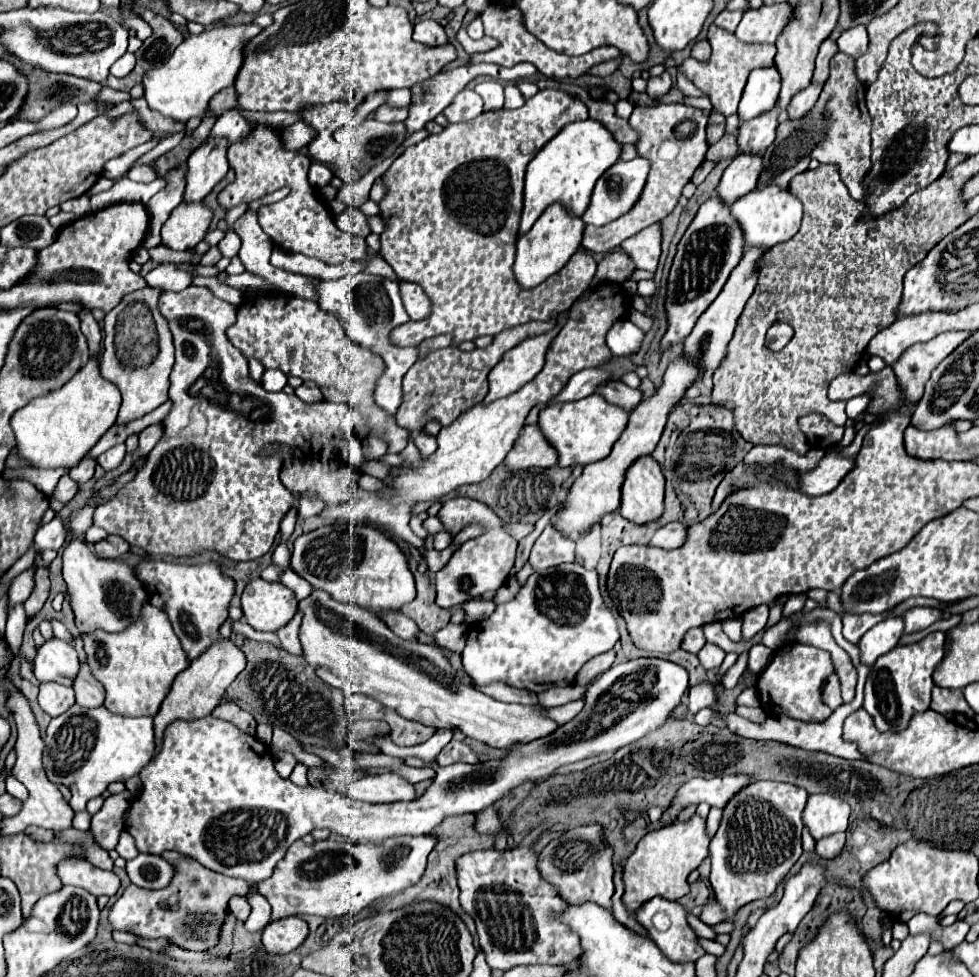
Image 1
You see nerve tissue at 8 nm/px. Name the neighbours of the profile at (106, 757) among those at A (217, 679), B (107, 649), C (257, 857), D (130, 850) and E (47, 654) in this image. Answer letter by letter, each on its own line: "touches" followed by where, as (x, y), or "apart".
A: touches (154, 732)
B: touches (124, 714)
C: touches (147, 763)
D: apart
E: apart

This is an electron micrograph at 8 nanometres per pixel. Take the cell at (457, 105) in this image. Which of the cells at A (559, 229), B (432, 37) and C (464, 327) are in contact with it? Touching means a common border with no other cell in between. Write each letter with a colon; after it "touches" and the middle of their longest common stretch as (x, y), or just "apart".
A: apart
B: apart
C: touches (466, 120)

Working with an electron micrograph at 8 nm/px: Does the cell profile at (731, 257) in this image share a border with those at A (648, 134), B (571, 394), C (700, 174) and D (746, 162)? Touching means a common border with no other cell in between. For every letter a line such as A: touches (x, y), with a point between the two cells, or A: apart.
A: apart
B: apart
C: apart
D: touches (721, 201)

